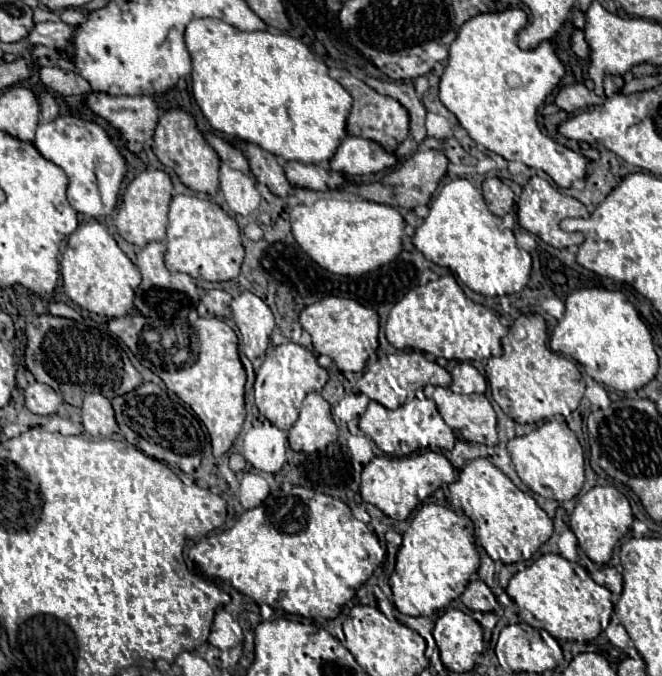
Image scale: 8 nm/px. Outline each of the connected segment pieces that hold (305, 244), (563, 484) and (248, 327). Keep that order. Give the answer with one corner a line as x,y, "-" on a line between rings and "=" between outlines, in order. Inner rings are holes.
297,189
299,206
291,210
291,230
295,230
297,244
325,270
341,276
361,276
389,264
401,252
401,238
405,220
397,208
367,200
321,200
324,192
=
547,420
533,432
509,440
507,448
511,452
511,460
521,482
539,496
565,502
575,498
583,488
585,480
583,448
575,432
564,421
=
241,292
231,302
231,316
226,323
235,331
239,351
249,360
265,354
269,336
275,328
271,308
251,292

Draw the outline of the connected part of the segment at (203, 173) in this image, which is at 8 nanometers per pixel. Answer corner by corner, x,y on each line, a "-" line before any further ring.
171,108
167,110
161,118
159,118
159,124
155,128
155,154
157,158
173,168
181,182
185,186
189,186
191,190
195,192
205,192
205,194
215,194
217,188
219,188
219,156
217,152
205,142
203,134
197,130
197,124
195,124
195,118
185,112
183,108

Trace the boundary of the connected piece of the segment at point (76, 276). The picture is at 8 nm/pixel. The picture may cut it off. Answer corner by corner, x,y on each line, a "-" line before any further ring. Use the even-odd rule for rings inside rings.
93,220
81,224
69,238
61,256
61,276
65,294
89,310
91,314
103,318
119,318
133,310
135,290
141,282
141,272
117,246
115,238
107,232
107,226

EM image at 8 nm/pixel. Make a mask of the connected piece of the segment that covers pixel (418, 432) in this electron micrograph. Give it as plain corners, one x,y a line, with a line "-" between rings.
423,390
417,392
413,400
399,406
397,410
389,410
379,402
369,402
367,412
359,420
359,428
371,436
379,450
391,456
409,456
417,450
451,450
455,446
455,434
441,418
433,400
425,398

